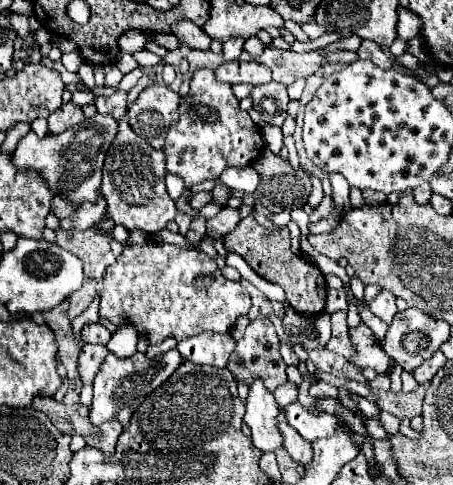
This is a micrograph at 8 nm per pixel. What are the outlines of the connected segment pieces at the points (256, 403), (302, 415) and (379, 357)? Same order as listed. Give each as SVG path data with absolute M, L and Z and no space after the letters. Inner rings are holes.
M254 378L248 398L246 398L246 414L244 422L252 430L252 442L262 452L274 452L282 446L282 436L276 428L278 404L272 392L266 390L262 378Z
M300 402L290 404L286 408L286 416L288 416L290 426L294 430L298 430L300 436L308 442L314 442L314 440L324 438L324 436L334 436L334 432L338 428L348 430L346 426L340 424L340 420L336 416L330 416L330 414L314 410L314 408L306 408Z
M360 322L360 326L350 328L348 334L354 348L354 356L348 358L348 362L362 370L372 368L378 374L384 374L390 366L390 356L382 352L380 340L374 336L374 332L364 322Z

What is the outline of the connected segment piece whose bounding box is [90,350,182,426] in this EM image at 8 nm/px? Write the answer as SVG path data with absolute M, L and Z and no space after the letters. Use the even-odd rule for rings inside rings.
M168 350L154 358L148 358L142 352L136 352L130 358L118 358L114 354L108 354L100 372L94 378L94 400L90 410L90 422L94 426L100 426L116 416L122 422L122 426L126 426L132 412L142 404L142 400L160 384L164 384L180 364L182 364L182 354L178 350Z

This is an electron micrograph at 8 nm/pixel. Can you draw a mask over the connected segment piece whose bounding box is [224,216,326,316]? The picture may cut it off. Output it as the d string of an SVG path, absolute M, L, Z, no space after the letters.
M252 216L242 218L238 228L234 228L234 232L230 232L224 238L224 246L230 252L240 254L256 274L260 274L262 278L280 284L288 296L290 306L296 312L304 312L304 314L320 314L324 310L324 302L326 302L326 280L322 276L322 272L306 262L302 256L292 254L290 250L290 236L288 236L288 228L280 228L276 232L268 232L264 230Z

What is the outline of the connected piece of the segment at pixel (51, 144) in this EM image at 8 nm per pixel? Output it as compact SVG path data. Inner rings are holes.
M96 114L94 118L64 130L62 134L48 134L38 138L32 130L18 142L14 150L14 164L18 168L34 168L42 174L58 196L68 198L72 204L94 202L98 198L98 188L102 182L104 154L110 148L114 136L118 134L118 120L112 114Z

